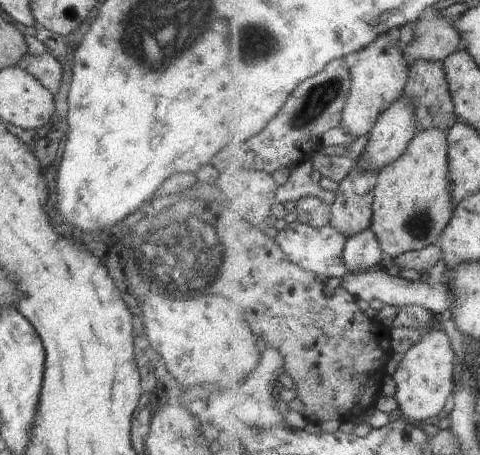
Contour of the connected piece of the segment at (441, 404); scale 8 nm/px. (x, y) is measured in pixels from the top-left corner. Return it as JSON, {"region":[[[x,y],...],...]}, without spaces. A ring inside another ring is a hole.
{"region":[[[436,325],[425,331],[422,340],[408,350],[393,376],[399,408],[409,422],[420,425],[442,414],[442,410],[448,404],[448,398],[457,390],[454,372],[456,372],[456,352],[452,348],[448,334],[442,327]]]}

